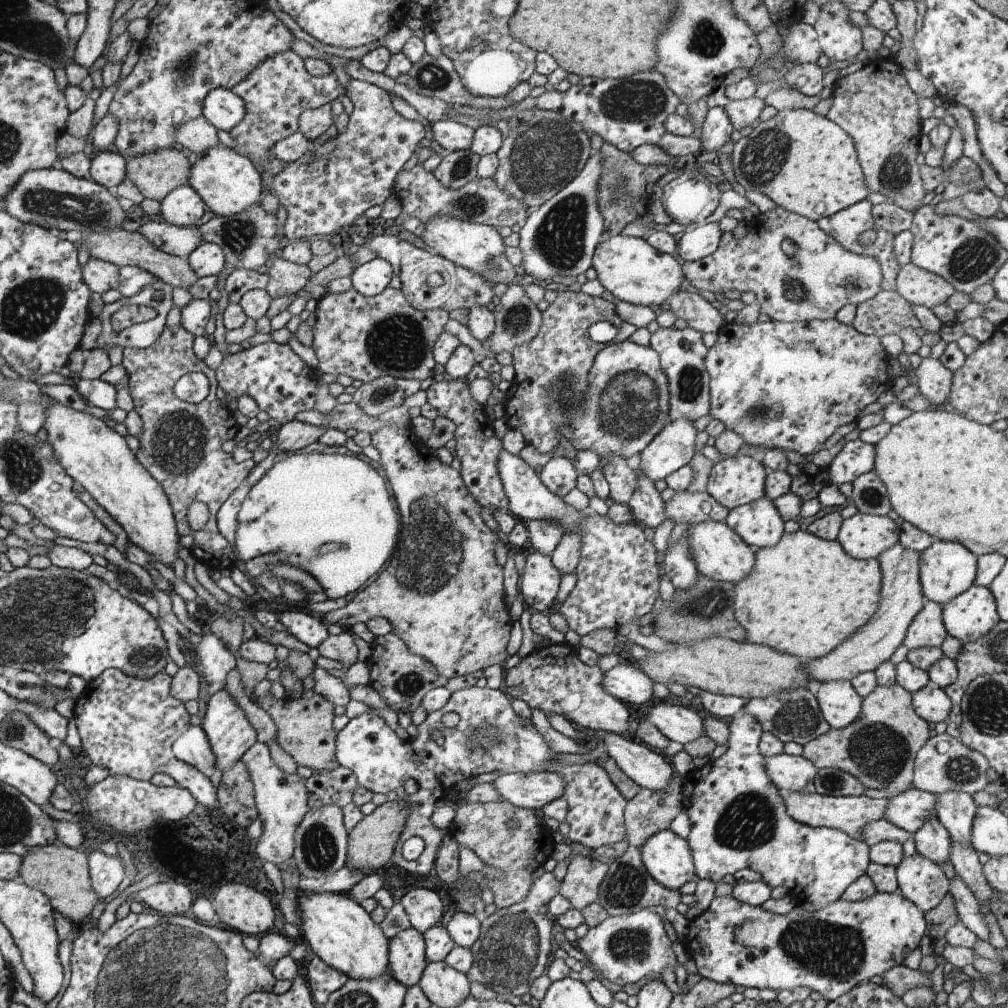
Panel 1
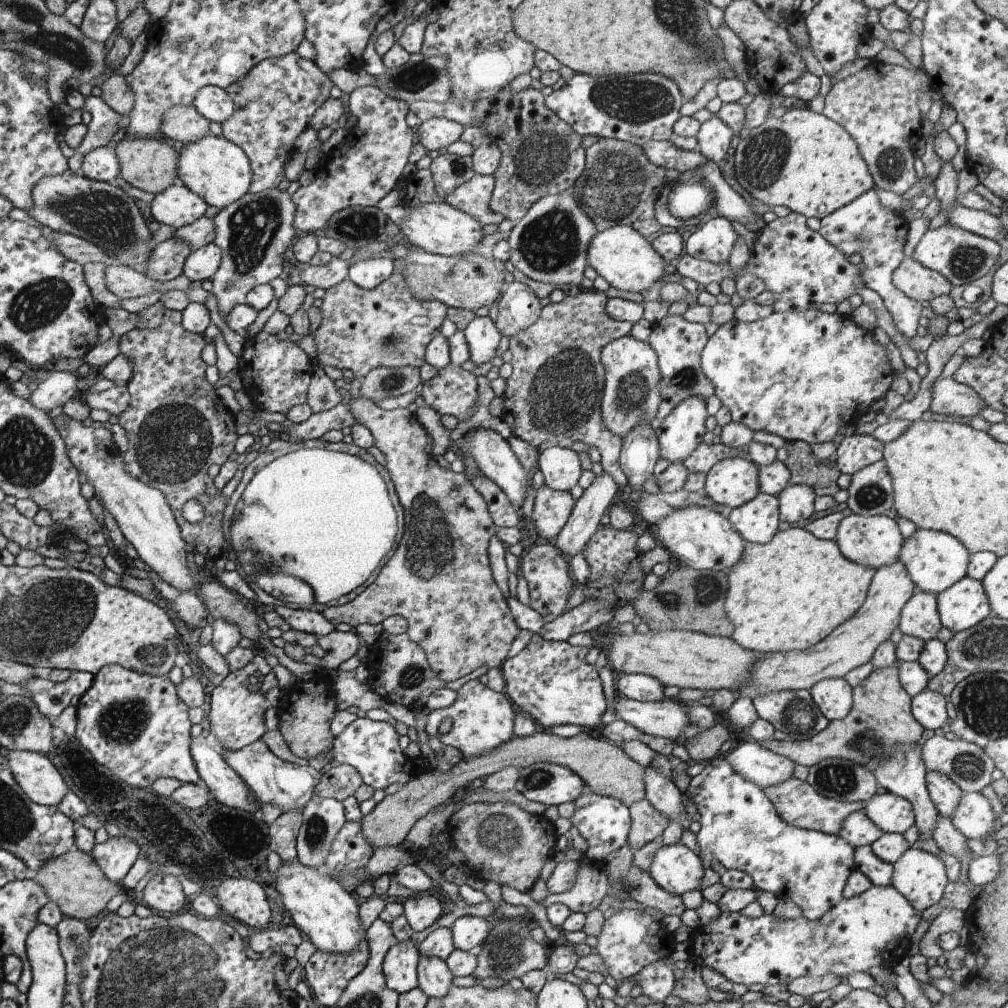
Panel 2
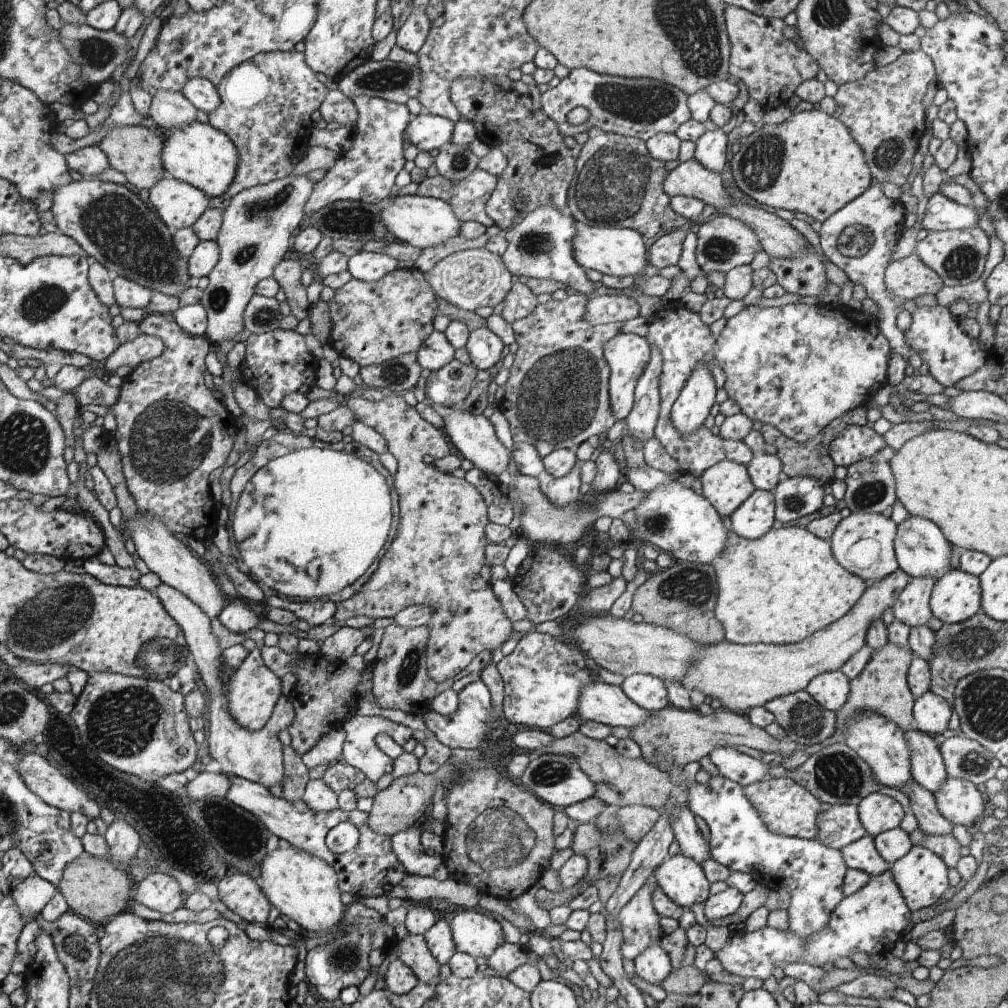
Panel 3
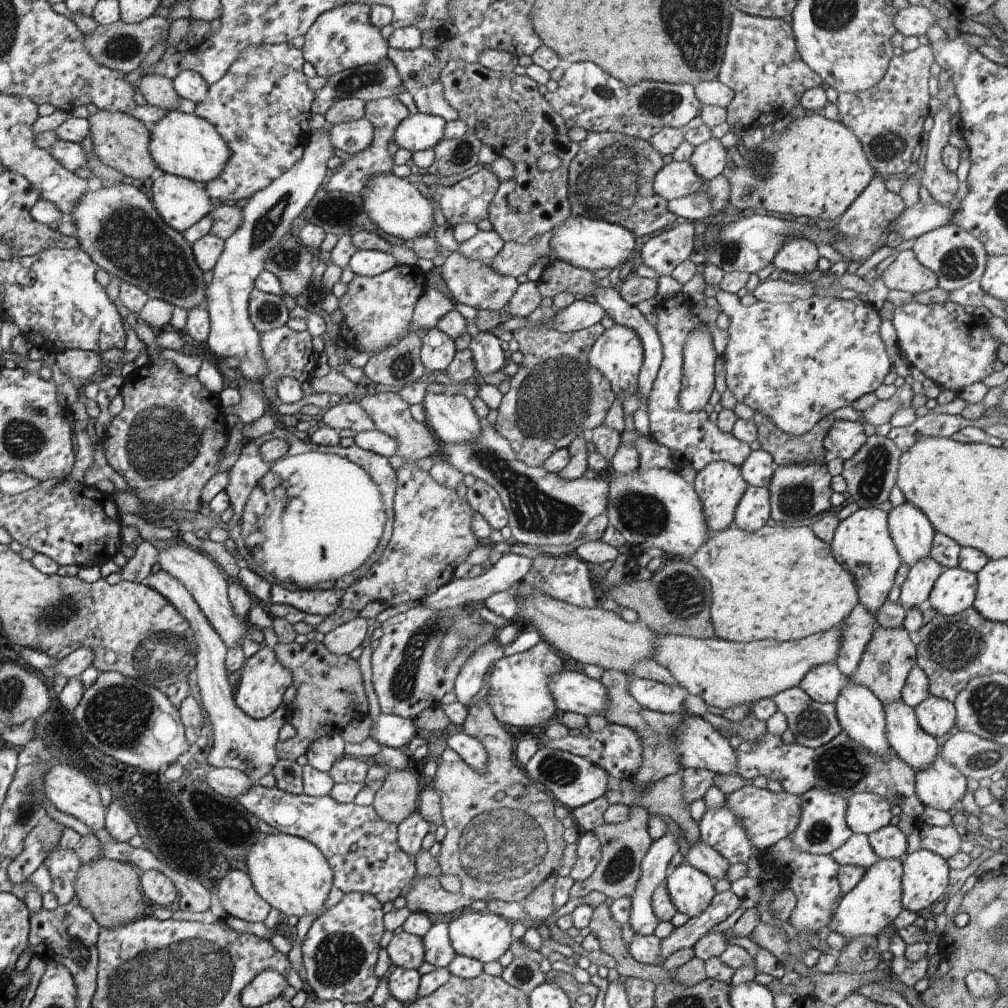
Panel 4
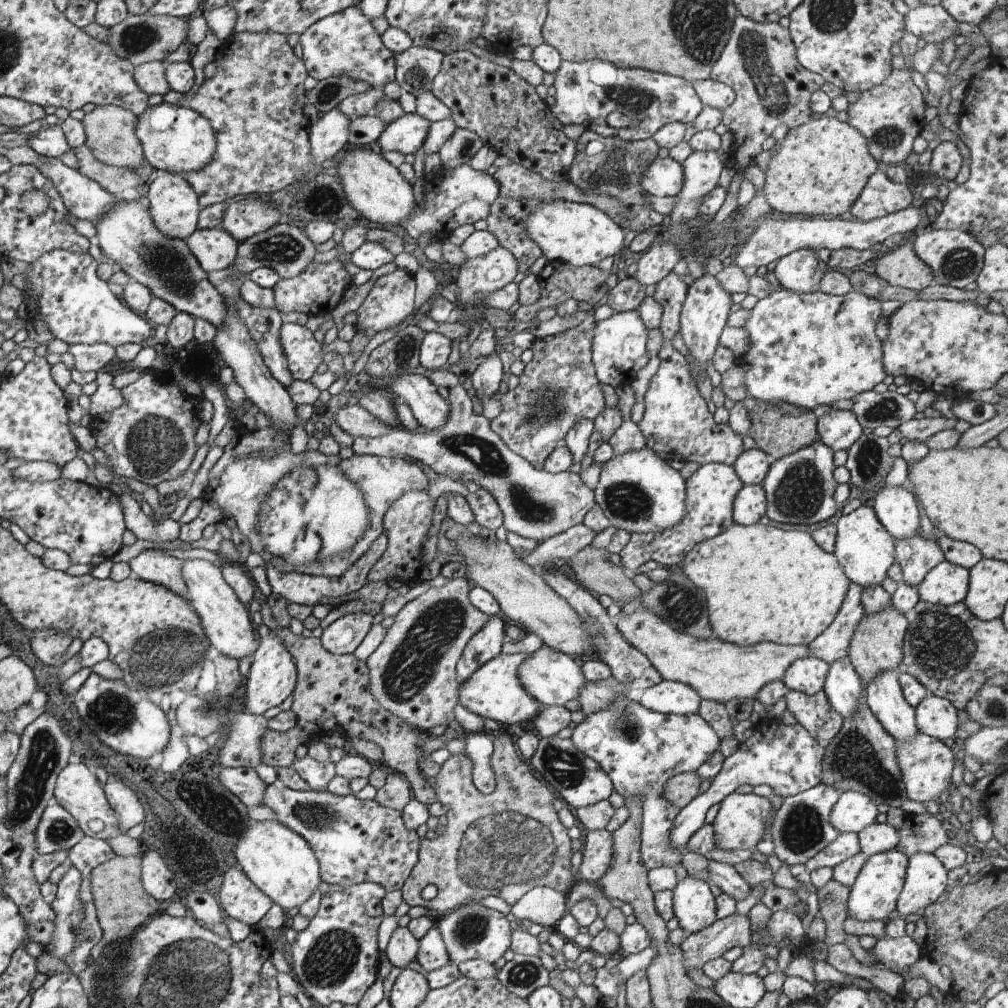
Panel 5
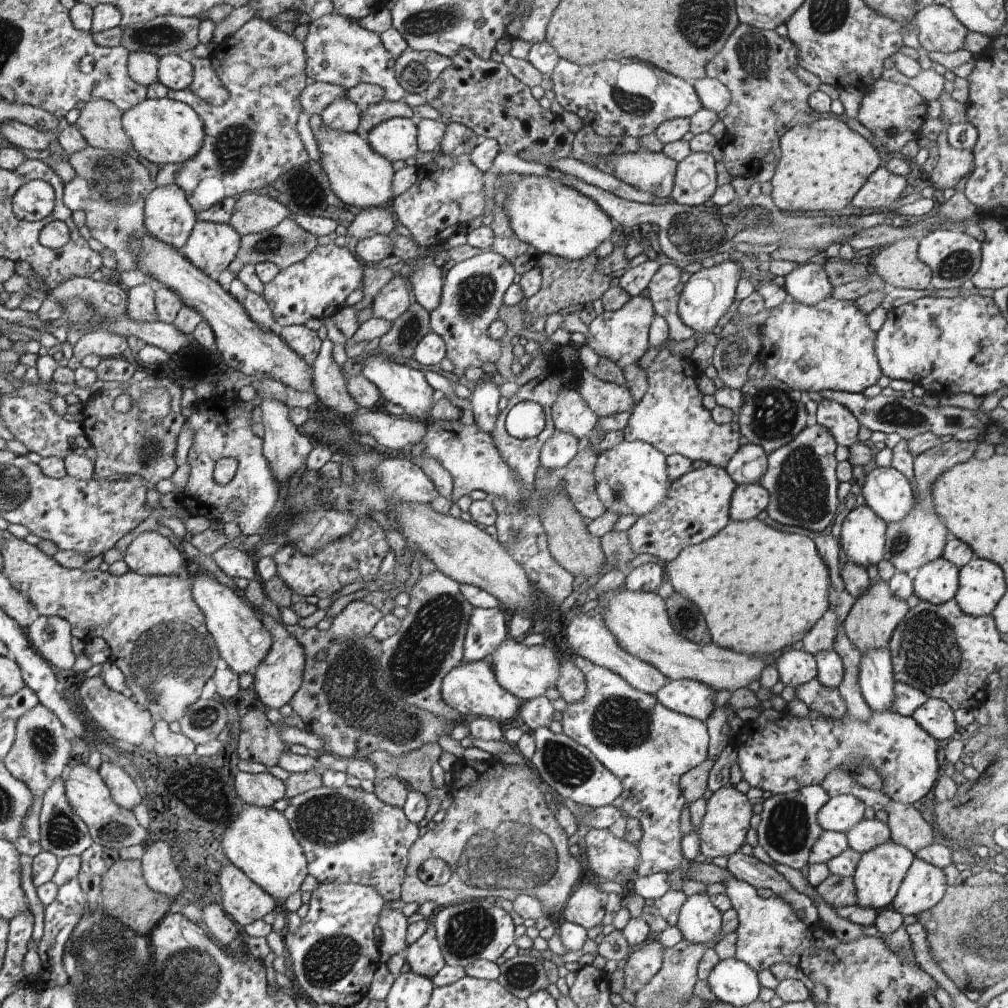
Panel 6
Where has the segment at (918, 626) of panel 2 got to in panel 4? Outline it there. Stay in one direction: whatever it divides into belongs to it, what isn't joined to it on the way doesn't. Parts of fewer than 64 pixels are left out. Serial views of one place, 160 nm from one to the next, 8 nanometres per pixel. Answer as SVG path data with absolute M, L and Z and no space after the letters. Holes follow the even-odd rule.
M931 556L923 557L920 562L912 564L901 586L902 593L898 602L905 608L921 608L927 605L932 588L943 572L944 568Z

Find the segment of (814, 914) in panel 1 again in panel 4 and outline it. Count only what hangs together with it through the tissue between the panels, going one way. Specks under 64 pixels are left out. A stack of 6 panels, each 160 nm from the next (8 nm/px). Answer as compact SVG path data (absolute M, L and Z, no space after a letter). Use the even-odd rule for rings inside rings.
M879 859L876 864L865 870L864 877L848 894L843 895L829 924L832 932L843 936L846 940L860 936L877 937L885 927L892 926L894 920L902 912L903 868L901 859Z

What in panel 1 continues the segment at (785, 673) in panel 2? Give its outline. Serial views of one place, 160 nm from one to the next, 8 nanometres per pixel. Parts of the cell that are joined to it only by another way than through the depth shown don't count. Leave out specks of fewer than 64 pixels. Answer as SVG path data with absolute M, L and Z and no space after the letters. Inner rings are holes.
M900 542L890 546L878 556L882 570L882 590L880 590L880 604L874 618L856 630L856 634L842 642L836 650L822 658L805 660L806 670L813 683L808 684L810 693L816 694L823 683L844 680L852 681L864 672L876 671L878 666L894 654L906 637L910 624L914 622L916 614L920 614L924 606L924 594L920 583L920 552L904 548Z

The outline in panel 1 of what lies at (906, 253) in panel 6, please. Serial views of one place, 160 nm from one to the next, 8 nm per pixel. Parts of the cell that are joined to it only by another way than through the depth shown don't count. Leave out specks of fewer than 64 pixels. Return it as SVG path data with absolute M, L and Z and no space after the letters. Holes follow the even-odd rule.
M912 263L901 268L895 290L913 306L926 306L930 310L946 303L955 292L944 278L920 269Z

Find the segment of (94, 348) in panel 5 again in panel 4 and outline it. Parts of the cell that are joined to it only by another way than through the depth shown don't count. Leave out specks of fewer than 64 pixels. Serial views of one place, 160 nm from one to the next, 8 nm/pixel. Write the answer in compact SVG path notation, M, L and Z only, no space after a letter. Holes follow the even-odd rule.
M70 349L58 352L57 363L64 375L84 383L97 374L102 359L96 352Z

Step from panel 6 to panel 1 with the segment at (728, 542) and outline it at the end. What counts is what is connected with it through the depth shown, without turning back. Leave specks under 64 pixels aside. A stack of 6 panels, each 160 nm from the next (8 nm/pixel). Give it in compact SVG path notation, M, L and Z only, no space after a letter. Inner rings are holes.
M798 530L784 534L776 546L755 550L755 564L748 578L735 584L734 613L745 629L746 641L792 654L802 660L814 660L830 654L842 642L866 626L876 614L882 590L882 570L878 559L851 558L838 541L818 538Z

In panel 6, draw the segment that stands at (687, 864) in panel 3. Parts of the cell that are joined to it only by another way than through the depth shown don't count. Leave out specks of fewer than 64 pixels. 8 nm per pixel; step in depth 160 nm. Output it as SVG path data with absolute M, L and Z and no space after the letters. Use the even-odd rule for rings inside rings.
M698 893L684 902L676 925L688 942L703 945L719 938L722 919L723 913L712 904L710 896Z

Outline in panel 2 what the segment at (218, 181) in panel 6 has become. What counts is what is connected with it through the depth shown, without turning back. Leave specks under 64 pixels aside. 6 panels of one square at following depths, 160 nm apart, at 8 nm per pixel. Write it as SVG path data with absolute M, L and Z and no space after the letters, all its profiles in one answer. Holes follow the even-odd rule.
M297 53L268 58L256 65L242 80L226 88L235 102L235 113L222 123L223 138L243 148L251 160L255 180L251 193L264 193L278 188L284 181L284 164L290 158L294 140L310 126L314 112L328 102L334 84L322 68Z

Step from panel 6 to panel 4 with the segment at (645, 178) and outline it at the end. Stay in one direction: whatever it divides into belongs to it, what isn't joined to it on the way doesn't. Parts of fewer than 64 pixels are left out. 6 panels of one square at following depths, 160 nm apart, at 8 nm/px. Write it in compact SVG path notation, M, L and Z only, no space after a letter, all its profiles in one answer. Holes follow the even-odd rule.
M673 161L664 165L653 184L656 195L668 201L702 192L706 186L689 161Z

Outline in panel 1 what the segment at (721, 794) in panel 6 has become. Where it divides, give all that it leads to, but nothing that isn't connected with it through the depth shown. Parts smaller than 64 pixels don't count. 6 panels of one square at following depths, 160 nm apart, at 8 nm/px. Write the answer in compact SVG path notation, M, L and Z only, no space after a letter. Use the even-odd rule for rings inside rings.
M785 791L782 792L782 798L786 802L788 816L793 820L810 827L829 827L840 830L851 838L861 841L864 828L870 822L884 819L884 814L888 808L888 799L869 798L866 795L834 797L822 796L818 793L812 794L812 792L792 793Z

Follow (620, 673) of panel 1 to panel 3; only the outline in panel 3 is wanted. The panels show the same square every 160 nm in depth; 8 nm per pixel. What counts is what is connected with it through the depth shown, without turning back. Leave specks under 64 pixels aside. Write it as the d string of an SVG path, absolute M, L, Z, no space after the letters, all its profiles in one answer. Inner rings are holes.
M637 673L625 677L620 687L632 702L650 712L670 706L666 684L657 677Z

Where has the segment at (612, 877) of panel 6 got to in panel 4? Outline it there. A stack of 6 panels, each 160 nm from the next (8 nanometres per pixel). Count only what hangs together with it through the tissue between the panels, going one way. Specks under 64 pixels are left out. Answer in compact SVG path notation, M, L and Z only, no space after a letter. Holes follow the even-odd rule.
M592 831L581 833L576 843L578 844L578 856L569 875L575 883L587 880L601 860L600 842Z

